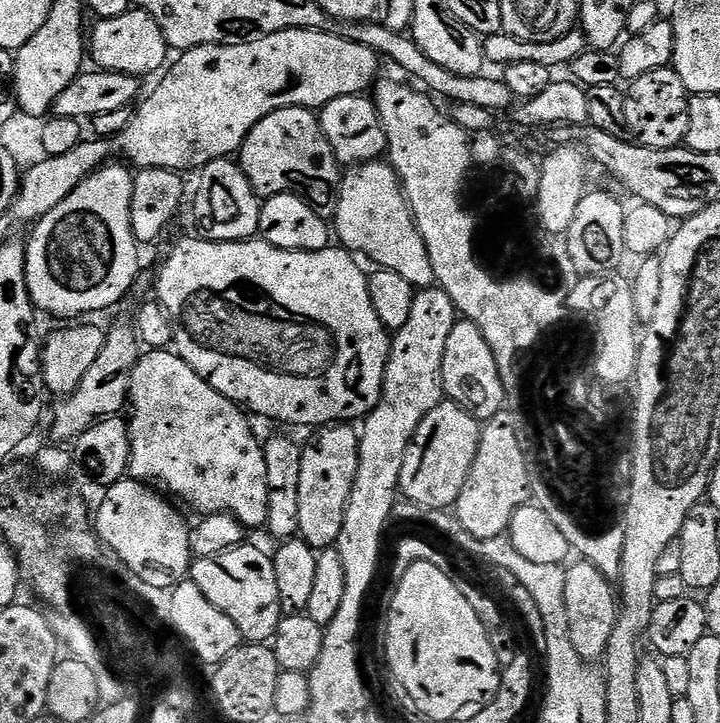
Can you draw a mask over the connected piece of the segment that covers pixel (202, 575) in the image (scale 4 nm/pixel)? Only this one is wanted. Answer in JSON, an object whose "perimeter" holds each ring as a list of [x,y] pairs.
{"perimeter":[[[241,542],[235,548],[228,548],[210,558],[195,557],[191,561],[190,578],[194,586],[202,590],[206,602],[222,610],[222,614],[238,626],[241,637],[247,643],[264,646],[275,637],[276,627],[282,619],[278,580],[275,578],[273,557],[248,543]]]}

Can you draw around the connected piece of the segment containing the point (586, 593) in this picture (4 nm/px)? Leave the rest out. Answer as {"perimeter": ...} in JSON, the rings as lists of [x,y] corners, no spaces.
{"perimeter":[[[569,563],[564,574],[566,578],[564,598],[570,642],[574,642],[574,650],[578,650],[578,654],[584,661],[600,662],[604,659],[604,651],[610,642],[610,634],[614,634],[618,615],[618,600],[614,595],[613,585],[593,564],[575,563]]]}

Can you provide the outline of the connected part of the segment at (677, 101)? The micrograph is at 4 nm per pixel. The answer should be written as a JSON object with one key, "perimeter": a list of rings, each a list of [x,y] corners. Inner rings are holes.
{"perimeter":[[[669,66],[662,70],[650,70],[650,74],[642,74],[642,78],[631,81],[627,87],[623,89],[623,94],[626,106],[626,129],[631,139],[648,148],[681,147],[686,138],[686,126],[690,124],[688,109],[690,94],[682,78],[678,78],[675,68]]]}

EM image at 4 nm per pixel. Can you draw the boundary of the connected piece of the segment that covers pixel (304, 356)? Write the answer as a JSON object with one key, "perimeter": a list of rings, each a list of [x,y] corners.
{"perimeter":[[[259,238],[239,240],[233,244],[195,239],[180,240],[173,246],[172,253],[165,258],[164,265],[160,268],[155,299],[168,313],[172,327],[178,333],[174,340],[176,355],[181,356],[211,388],[249,413],[257,412],[268,420],[281,420],[284,424],[331,426],[341,422],[360,422],[376,409],[384,385],[392,341],[389,329],[385,328],[374,310],[374,302],[370,302],[368,276],[356,265],[357,257],[353,253],[340,246],[329,246],[317,252],[286,252],[280,248],[271,248],[265,240]]]}

